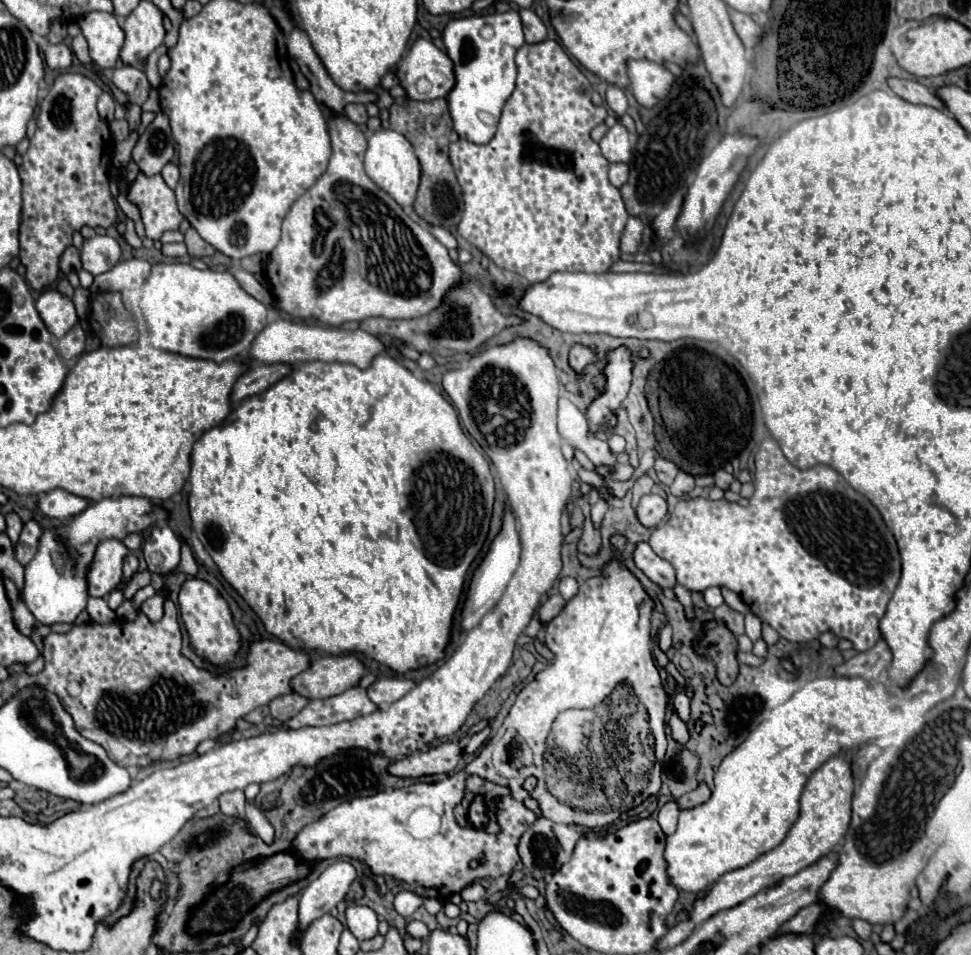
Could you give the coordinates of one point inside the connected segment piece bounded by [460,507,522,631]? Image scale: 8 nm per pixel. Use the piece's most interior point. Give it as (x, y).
(488, 583)

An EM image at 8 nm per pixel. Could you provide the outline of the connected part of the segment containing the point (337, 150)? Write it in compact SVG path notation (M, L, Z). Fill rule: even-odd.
M338 115L328 121L328 133L332 139L328 171L292 205L282 223L282 237L268 257L270 293L290 317L316 319L330 327L368 317L426 315L462 279L460 267L426 227L412 221L364 173L366 137L358 125Z

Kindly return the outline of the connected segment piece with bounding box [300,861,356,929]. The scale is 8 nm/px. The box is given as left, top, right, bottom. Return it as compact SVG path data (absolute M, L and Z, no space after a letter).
M334 861L318 879L314 879L300 897L300 927L308 927L312 921L330 913L348 893L356 869L348 861Z

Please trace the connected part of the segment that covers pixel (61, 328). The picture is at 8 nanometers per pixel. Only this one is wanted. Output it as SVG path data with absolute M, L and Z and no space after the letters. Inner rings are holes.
M56 289L42 291L40 297L36 299L36 309L38 309L44 325L48 327L48 331L54 337L62 337L78 321L72 299L66 297L66 295L62 295Z

